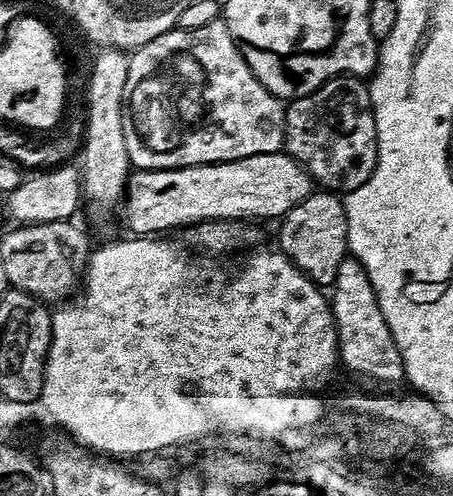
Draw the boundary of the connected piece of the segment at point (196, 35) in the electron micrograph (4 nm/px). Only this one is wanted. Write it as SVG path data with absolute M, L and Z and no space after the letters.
M223 20L209 23L205 27L196 29L179 28L179 41L189 39L189 43L197 43L199 55L203 49L203 63L209 71L219 71L215 79L219 79L219 111L215 111L217 119L217 141L215 151L203 151L201 141L193 141L193 147L183 147L173 155L161 155L159 151L149 153L140 145L133 133L133 123L129 117L123 117L123 130L125 131L125 151L129 155L135 169L175 169L175 163L195 165L208 165L218 161L236 161L245 159L249 155L262 153L278 153L284 148L285 134L285 105L280 98L275 97L253 75L253 71L245 63L241 51L235 45L235 40L229 35L227 24Z

